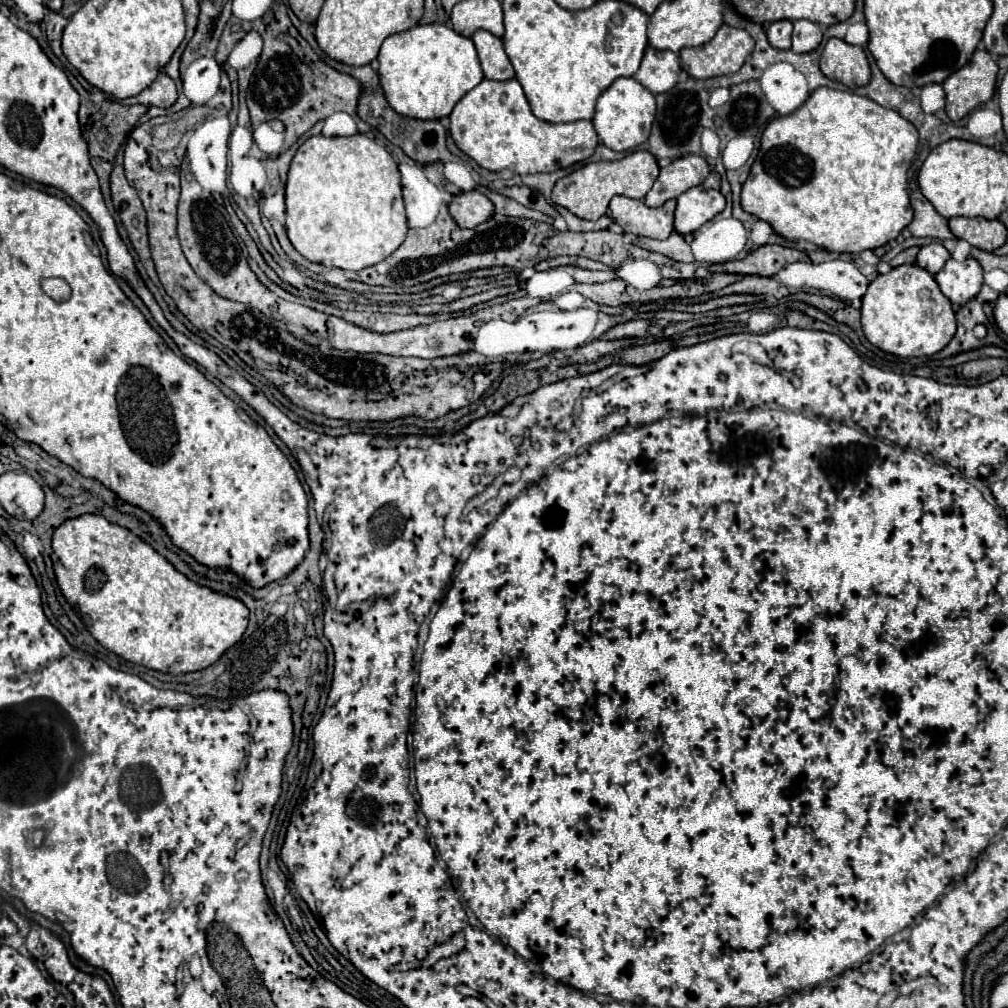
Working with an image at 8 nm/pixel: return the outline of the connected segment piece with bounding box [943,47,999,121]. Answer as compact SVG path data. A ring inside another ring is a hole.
M979 47L965 67L945 79L945 111L951 121L963 119L969 111L987 103L995 95L997 71L999 67L991 55Z

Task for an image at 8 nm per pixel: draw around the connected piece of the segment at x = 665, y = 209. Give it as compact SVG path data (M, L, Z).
M613 197L609 203L609 215L615 223L623 227L625 233L643 235L651 239L665 239L673 231L673 213L675 199L669 199L665 205L651 209L643 201L629 197Z

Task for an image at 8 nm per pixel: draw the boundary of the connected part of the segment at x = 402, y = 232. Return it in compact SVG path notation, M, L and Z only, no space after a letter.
M367 135L309 137L295 153L285 185L287 235L311 263L361 271L389 257L407 237L401 175L389 151Z

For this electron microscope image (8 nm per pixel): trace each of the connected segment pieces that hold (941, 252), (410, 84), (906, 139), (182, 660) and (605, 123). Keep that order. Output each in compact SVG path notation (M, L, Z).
M931 243L927 247L921 247L921 251L917 255L917 265L923 267L925 271L929 271L931 275L935 275L949 259L951 259L951 255L941 243Z
M439 23L415 25L409 31L389 35L381 45L377 61L381 87L389 105L399 115L413 119L447 117L455 103L483 81L473 41Z
M829 87L815 89L809 95L809 99L805 101L805 105L801 105L801 109L797 109L791 115L785 115L785 117L775 117L767 125L767 129L763 131L761 149L759 149L759 153L757 153L753 165L751 165L747 181L743 183L741 207L747 213L755 215L757 219L769 223L771 229L777 235L781 235L781 237L785 237L789 241L805 239L805 241L809 241L809 243L813 243L813 245L817 245L821 249L835 251L835 253L861 253L865 249L877 249L877 247L889 243L891 239L895 239L909 225L909 221L913 219L913 209L911 209L909 191L907 191L907 169L911 167L911 161L915 157L917 143L919 143L917 129L909 121L905 121L897 111L885 109L879 103L875 103L875 101L871 101L867 97L849 93L849 91L837 91L837 89L829 89Z
M101 515L65 519L53 533L53 571L69 605L87 623L91 635L109 651L131 663L155 671L189 673L213 665L233 643L241 639L249 623L249 609L235 597L193 583L177 571L161 553L129 529Z
M619 77L597 99L597 111L593 117L593 125L603 145L607 145L613 151L627 151L647 141L653 119L655 119L653 93L645 89L641 83L637 83L633 77Z

